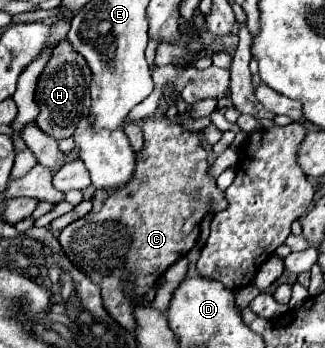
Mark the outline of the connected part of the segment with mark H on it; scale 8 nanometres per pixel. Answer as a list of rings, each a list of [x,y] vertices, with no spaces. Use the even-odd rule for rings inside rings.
[[[62,41],[52,51],[50,61],[46,63],[42,75],[38,77],[38,87],[34,95],[38,103],[38,119],[36,125],[52,135],[56,141],[64,137],[72,137],[78,123],[88,115],[90,111],[90,67],[86,65],[84,57],[72,49],[68,41]]]

